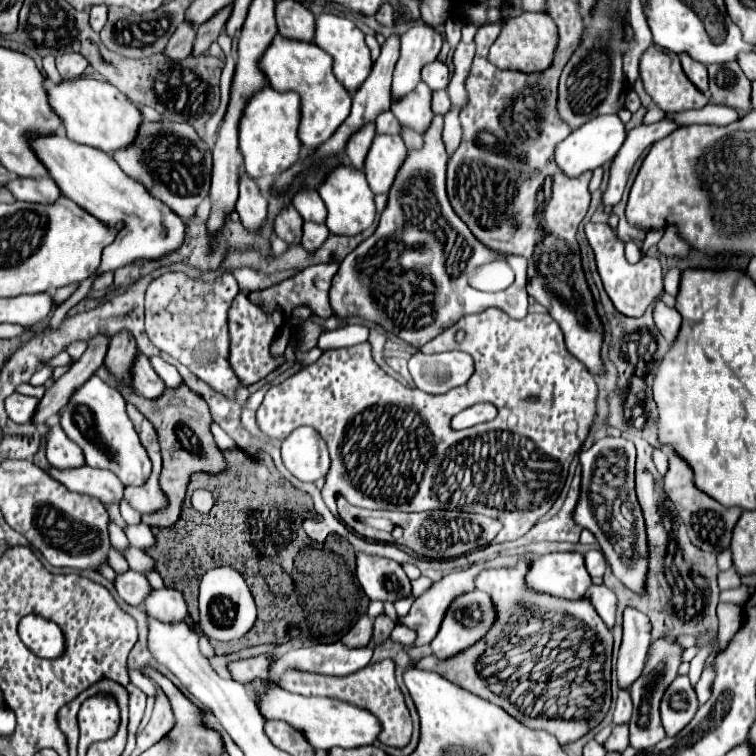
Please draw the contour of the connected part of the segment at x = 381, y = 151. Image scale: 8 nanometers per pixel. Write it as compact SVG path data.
M377 133L373 145L365 157L365 177L373 193L387 195L391 187L391 179L395 179L395 171L399 171L399 163L403 163L407 147L399 135Z

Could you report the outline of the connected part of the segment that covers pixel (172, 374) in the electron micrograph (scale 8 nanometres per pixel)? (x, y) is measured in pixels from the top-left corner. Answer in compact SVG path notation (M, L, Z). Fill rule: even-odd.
M151 357L149 361L151 361L153 371L163 379L163 383L165 383L167 387L179 387L179 383L183 383L183 379L181 379L181 375L177 373L177 369L175 369L173 365L165 363L161 357Z

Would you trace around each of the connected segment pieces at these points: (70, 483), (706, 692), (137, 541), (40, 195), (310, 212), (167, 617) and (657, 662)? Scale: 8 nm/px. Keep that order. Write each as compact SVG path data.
M81 465L81 467L73 467L73 469L49 467L47 473L55 481L65 485L69 491L93 495L101 503L113 503L113 501L123 499L123 485L107 469L91 469L89 465Z
M709 665L709 667L703 671L703 675L701 675L701 679L699 679L697 687L695 687L699 705L703 705L703 703L709 699L709 695L711 695L711 679L713 679L713 665Z
M145 523L127 525L123 531L125 531L129 543L135 545L135 547L139 547L139 549L147 549L147 547L151 547L155 543L155 537L151 533L151 527L145 525Z
M17 177L7 181L5 189L9 189L17 201L29 201L29 203L53 203L55 199L61 197L59 187L55 187L55 183L51 183L49 177L43 179Z
M303 187L297 189L291 195L291 203L293 207L299 211L299 215L303 217L303 221L313 221L313 223L325 223L327 217L327 209L323 207L323 201L319 199L319 193L311 187Z
M165 585L163 589L151 589L151 593L143 601L143 607L151 617L163 619L165 623L173 623L179 619L185 621L185 601L173 587Z
M659 639L649 651L641 677L631 685L629 693L631 693L631 701L633 701L633 717L631 717L629 729L631 729L631 747L635 747L635 749L649 749L665 739L665 729L659 719L659 701L661 701L667 685L677 677L677 667L681 665L681 651L683 649L675 641Z

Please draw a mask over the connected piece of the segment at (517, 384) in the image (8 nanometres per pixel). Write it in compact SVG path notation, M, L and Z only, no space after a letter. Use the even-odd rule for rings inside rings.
M493 307L459 319L453 327L429 343L429 351L433 353L453 349L467 351L467 347L475 361L475 373L465 385L443 395L429 395L419 389L405 387L389 377L375 365L369 343L327 349L315 363L303 367L299 373L291 375L279 385L273 385L265 393L265 399L257 409L257 423L269 439L283 441L301 425L313 427L323 437L329 447L331 469L321 495L331 511L335 507L335 495L343 495L355 507L387 511L471 507L471 513L481 513L481 507L491 507L491 513L495 513L499 507L527 507L523 515L531 515L531 519L539 521L559 497L567 479L569 463L587 439L595 421L597 385L593 375L567 351L563 333L549 313L529 313L523 319L511 319ZM457 331L465 331L463 341L455 339ZM527 395L537 395L537 401L527 403ZM479 401L493 403L499 411L497 417L489 423L475 425L473 429L453 431L449 427L451 415L457 415ZM449 451L451 455L469 451L469 459L449 459Z

